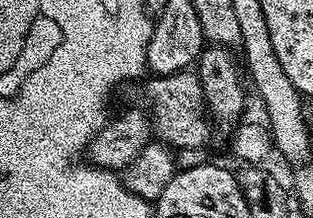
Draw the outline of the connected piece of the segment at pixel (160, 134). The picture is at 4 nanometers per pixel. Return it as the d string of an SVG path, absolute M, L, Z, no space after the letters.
M182 71L166 77L153 75L148 79L150 81L145 85L145 97L149 100L147 112L151 118L151 129L156 140L177 151L201 149L209 137L211 118L205 108L203 87L196 72Z

